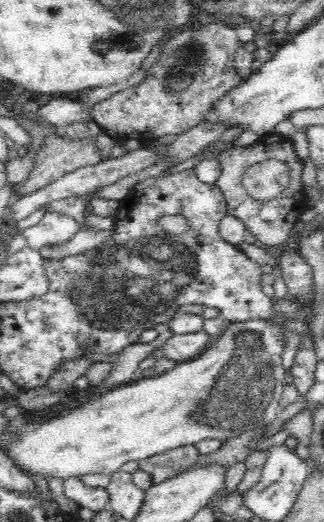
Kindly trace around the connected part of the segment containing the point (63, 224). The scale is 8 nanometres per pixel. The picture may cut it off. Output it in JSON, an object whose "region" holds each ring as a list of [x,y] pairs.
{"region":[[[48,211],[38,224],[20,230],[26,237],[28,248],[40,252],[42,248],[54,248],[64,244],[80,229],[78,221],[60,211]]]}

